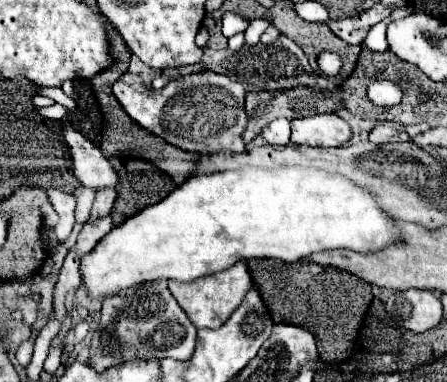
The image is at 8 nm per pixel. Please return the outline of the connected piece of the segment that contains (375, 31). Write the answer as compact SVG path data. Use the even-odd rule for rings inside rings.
M391 17L379 21L379 23L369 31L369 35L367 35L367 39L363 41L363 45L365 45L367 49L371 49L371 51L381 51L381 53L387 51L389 47L387 47L387 41L385 41L385 29L387 29L387 25L389 25L391 21L393 21Z

